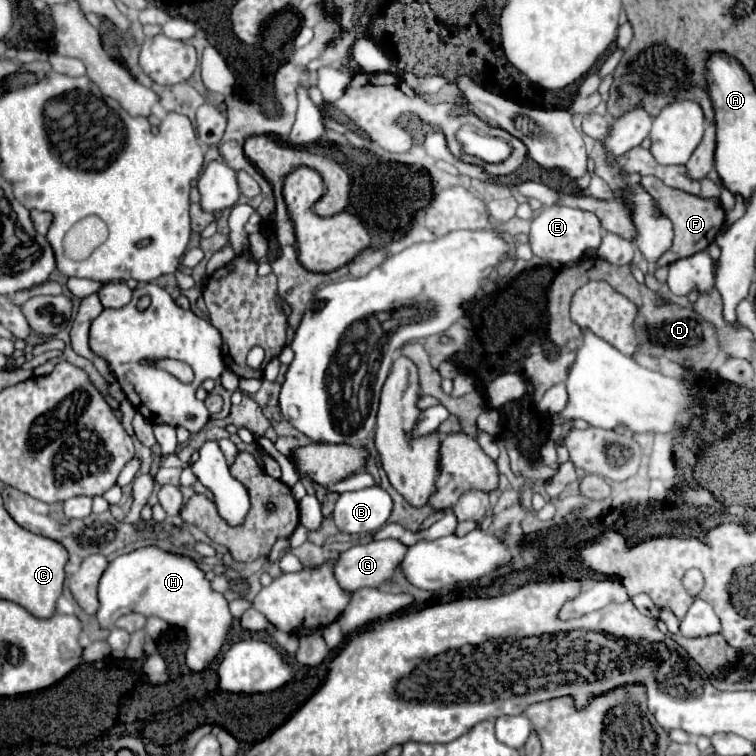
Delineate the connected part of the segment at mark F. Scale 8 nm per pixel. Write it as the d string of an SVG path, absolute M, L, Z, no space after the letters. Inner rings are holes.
M644 177L642 185L650 191L650 195L654 195L654 199L658 199L658 205L662 207L662 211L666 211L666 215L670 215L670 219L674 223L674 243L672 243L670 251L666 251L666 255L662 255L662 259L658 261L658 267L670 265L678 259L684 259L698 251L704 251L716 239L718 231L724 225L724 209L722 209L720 199L716 199L716 197L704 199L704 197L690 195L682 189L664 185L658 177Z

